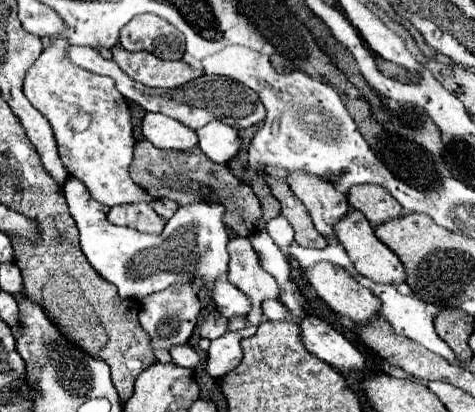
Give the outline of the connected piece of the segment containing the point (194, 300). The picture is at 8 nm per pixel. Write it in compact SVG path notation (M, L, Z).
M173 284L159 294L151 294L143 298L143 308L139 314L139 322L143 330L151 338L153 350L171 350L171 346L181 346L187 344L191 338L191 332L197 324L197 316L201 312L201 302L193 290L191 284Z

